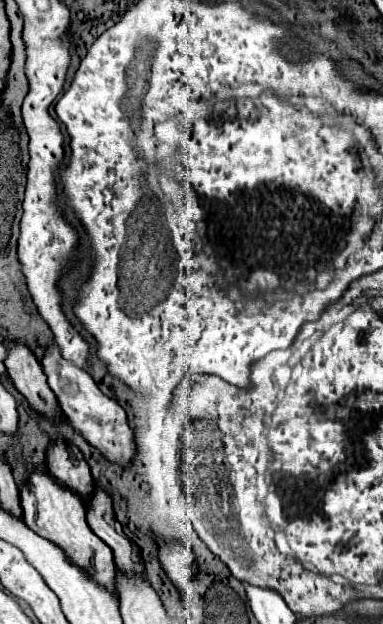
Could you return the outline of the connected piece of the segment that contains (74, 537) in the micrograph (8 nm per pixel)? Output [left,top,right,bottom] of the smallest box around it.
[20,469,118,597]

